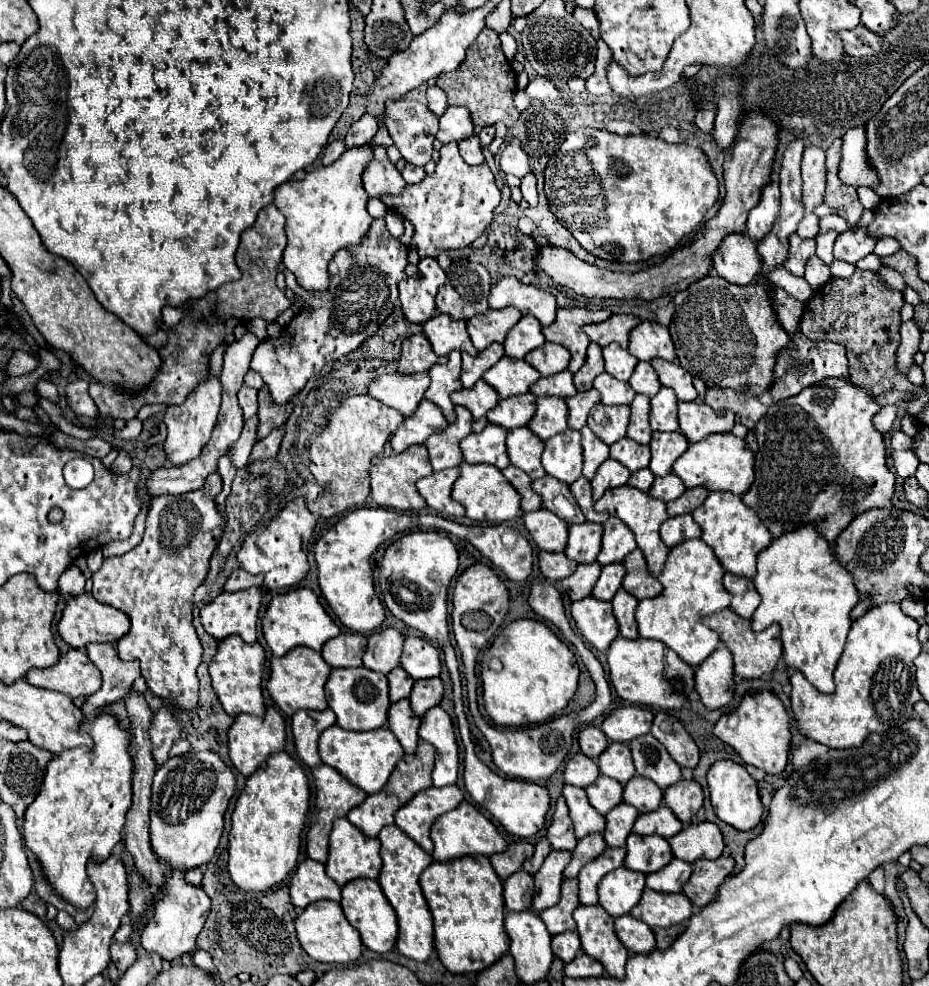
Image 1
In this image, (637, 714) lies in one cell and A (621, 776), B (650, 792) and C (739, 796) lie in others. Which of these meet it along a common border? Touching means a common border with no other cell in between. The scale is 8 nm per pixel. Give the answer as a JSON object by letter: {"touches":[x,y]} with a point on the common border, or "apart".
{"A":{"touches":[620,742]},"B":"apart","C":"apart"}

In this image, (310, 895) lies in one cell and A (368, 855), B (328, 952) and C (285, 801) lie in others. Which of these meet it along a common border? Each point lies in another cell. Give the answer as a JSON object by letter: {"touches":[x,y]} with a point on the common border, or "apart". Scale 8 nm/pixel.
{"A":{"touches":[330,876]},"B":{"touches":[318,901]},"C":{"touches":[293,871]}}

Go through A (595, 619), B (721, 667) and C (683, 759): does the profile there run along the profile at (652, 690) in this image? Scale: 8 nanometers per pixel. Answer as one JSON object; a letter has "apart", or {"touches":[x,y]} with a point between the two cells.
{"A":{"touches":[610,642]},"B":{"touches":[694,679]},"C":{"touches":[664,710]}}

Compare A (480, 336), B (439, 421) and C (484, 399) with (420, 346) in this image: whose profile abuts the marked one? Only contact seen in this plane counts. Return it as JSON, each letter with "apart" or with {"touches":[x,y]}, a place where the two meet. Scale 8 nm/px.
{"A":"apart","B":"apart","C":"apart"}

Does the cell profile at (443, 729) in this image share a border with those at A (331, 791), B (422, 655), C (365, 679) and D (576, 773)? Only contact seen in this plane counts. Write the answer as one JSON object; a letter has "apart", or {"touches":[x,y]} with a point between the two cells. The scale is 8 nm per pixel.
{"A":"apart","B":"apart","C":"apart","D":"apart"}

